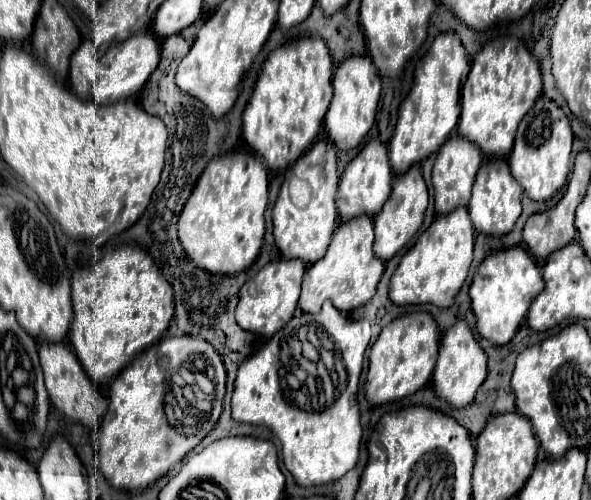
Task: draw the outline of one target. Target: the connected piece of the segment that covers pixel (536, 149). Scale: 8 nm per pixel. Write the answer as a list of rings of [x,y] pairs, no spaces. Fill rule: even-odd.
[[[541,95],[539,101],[535,101],[535,105],[529,109],[527,117],[523,117],[523,121],[519,123],[515,135],[515,149],[509,155],[511,175],[515,177],[515,181],[519,181],[523,191],[533,201],[547,201],[565,185],[569,175],[571,141],[573,131],[567,115],[555,101]]]

